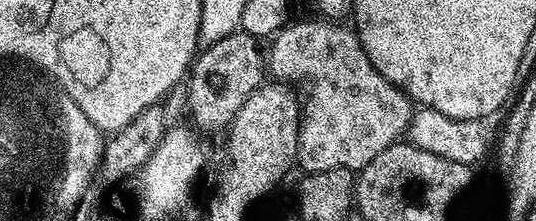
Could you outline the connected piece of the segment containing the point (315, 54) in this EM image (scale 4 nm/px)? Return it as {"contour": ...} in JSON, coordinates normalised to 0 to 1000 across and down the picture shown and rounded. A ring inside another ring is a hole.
{"contour":[[[554,86],[543,90],[537,109],[532,113],[528,131],[521,131],[517,149],[511,154],[507,181],[502,190],[504,204],[504,244],[498,235],[494,244],[493,271],[494,290],[500,299],[500,330],[506,353],[511,357],[524,357],[528,371],[534,376],[550,376],[549,367],[558,367],[560,380],[563,380],[563,403],[560,398],[560,421],[562,421],[562,466],[563,466],[563,552],[560,557],[560,629],[556,633],[556,670],[560,679],[560,765],[563,747],[563,769],[562,778],[565,787],[576,787],[576,783],[590,783],[590,778],[604,778],[604,774],[618,774],[621,760],[646,760],[653,765],[659,774],[672,774],[675,760],[679,760],[687,738],[694,738],[694,719],[701,719],[701,701],[709,701],[709,683],[716,683],[718,674],[724,670],[724,661],[737,652],[744,633],[743,620],[759,597],[765,575],[765,543],[772,534],[772,502],[776,489],[774,462],[767,457],[765,439],[754,407],[748,403],[743,385],[733,385],[729,367],[720,357],[716,339],[709,330],[709,321],[701,321],[701,303],[694,294],[694,267],[687,267],[687,249],[679,231],[679,213],[672,195],[672,176],[668,172],[666,145],[651,109],[646,113],[634,113],[642,104],[632,104],[629,90],[623,86],[595,86],[597,95],[554,95]]]}

